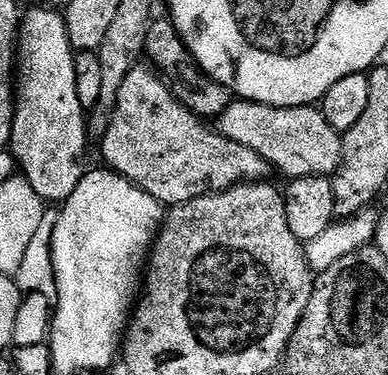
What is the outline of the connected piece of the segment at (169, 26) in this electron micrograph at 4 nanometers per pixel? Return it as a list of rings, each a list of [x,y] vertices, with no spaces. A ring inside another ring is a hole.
[[[152,18],[149,25],[149,33],[145,37],[145,55],[149,60],[150,66],[165,77],[172,91],[175,92],[177,101],[185,105],[195,115],[204,121],[213,121],[233,102],[231,90],[209,77],[199,68],[199,64],[191,58],[191,52],[183,44],[183,38],[170,18]]]

